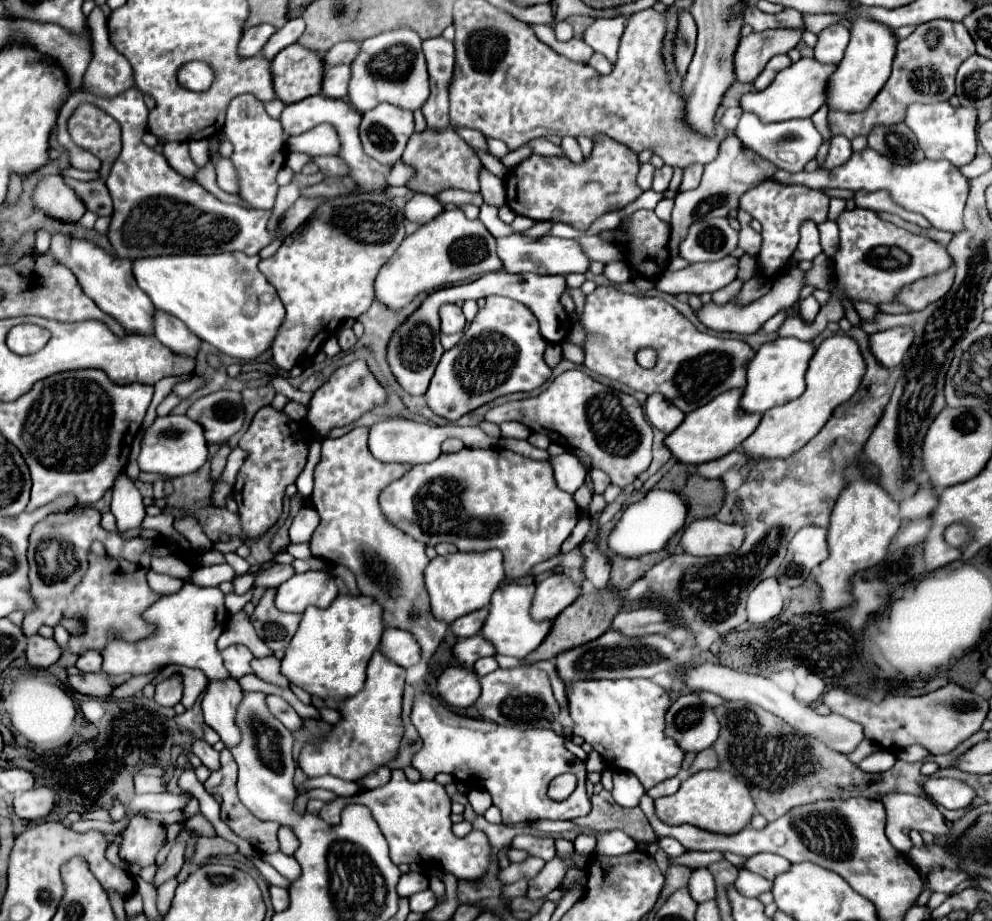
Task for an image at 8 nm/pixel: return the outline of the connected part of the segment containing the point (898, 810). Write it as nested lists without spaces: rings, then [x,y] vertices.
[[[896,793],[896,795],[886,795],[882,803],[888,813],[886,837],[901,853],[904,853],[904,848],[911,849],[913,846],[904,829],[916,829],[920,833],[930,831],[934,837],[948,835],[944,815],[928,797]]]

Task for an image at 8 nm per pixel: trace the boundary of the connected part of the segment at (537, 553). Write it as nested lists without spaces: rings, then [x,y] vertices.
[[[464,447],[458,453],[442,453],[432,463],[414,465],[408,473],[382,491],[380,507],[398,529],[426,545],[434,547],[442,541],[448,541],[460,551],[500,549],[504,553],[506,575],[512,577],[522,577],[536,563],[558,555],[562,543],[578,521],[578,507],[572,495],[556,485],[550,463],[536,461],[508,449]]]

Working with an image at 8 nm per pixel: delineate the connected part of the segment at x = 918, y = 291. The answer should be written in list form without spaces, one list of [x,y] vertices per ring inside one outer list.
[[[950,267],[944,273],[938,273],[938,275],[912,283],[904,291],[900,291],[898,301],[908,305],[912,311],[920,311],[926,305],[930,305],[932,301],[938,301],[940,297],[944,297],[948,293],[948,289],[952,287],[952,281],[954,281],[954,267]]]

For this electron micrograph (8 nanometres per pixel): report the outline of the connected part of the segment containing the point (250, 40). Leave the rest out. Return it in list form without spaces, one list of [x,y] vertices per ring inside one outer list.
[[[254,25],[254,27],[246,29],[238,43],[238,55],[240,57],[256,57],[274,31],[276,29],[272,25]]]

